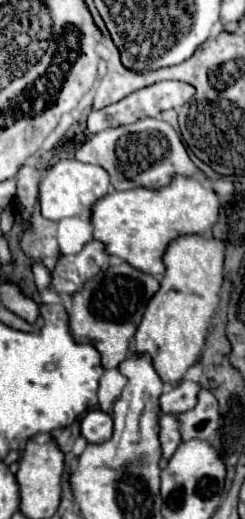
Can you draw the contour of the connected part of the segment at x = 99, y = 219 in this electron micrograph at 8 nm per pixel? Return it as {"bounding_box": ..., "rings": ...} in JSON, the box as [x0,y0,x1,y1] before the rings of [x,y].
{"bounding_box":[92,174,220,278],"rings":[[[176,174],[172,182],[158,190],[134,188],[126,192],[110,192],[92,206],[94,238],[106,244],[110,256],[120,256],[134,268],[162,278],[166,266],[162,256],[168,244],[186,234],[208,234],[220,214],[218,194],[194,176]]]}

